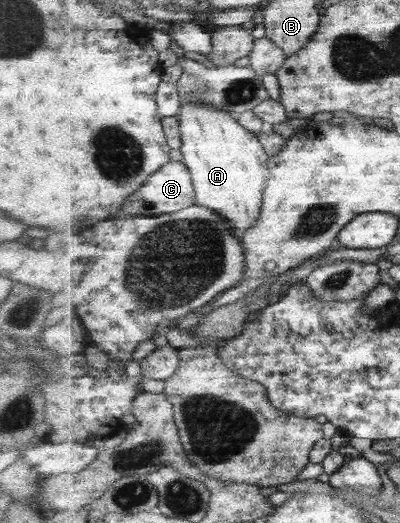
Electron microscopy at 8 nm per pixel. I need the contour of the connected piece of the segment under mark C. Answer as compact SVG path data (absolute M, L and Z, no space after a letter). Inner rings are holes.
M171 161L130 196L124 213L158 217L171 214L197 203L193 175L182 162Z

